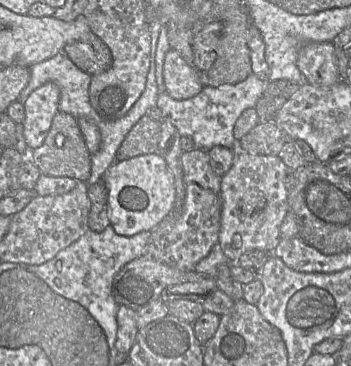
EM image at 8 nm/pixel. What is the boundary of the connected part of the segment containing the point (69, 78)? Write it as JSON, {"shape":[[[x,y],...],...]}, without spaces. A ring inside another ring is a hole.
{"shape":[[[64,52],[58,53],[30,67],[30,80],[17,100],[24,104],[35,89],[47,82],[53,82],[60,89],[60,111],[72,115],[76,110],[90,107],[87,103],[87,75]],[[80,95],[85,95],[82,104]]]}

